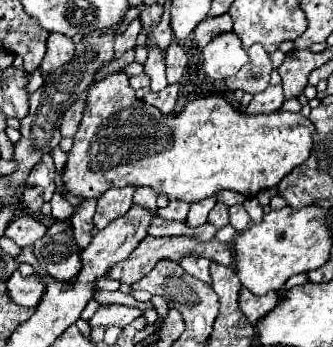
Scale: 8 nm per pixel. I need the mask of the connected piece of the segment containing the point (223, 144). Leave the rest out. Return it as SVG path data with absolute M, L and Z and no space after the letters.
M116 72L88 90L86 108L78 132L72 138L74 144L62 172L60 194L98 198L112 186L150 186L156 194L164 194L168 200L184 200L188 204L214 196L220 190L234 190L252 198L262 190L278 186L284 176L306 162L312 148L312 132L314 124L310 124L310 120L302 114L280 110L250 116L236 112L220 96L192 100L180 114L164 116L158 108L138 100L128 84L128 76L124 72Z

